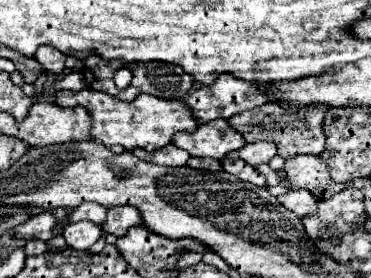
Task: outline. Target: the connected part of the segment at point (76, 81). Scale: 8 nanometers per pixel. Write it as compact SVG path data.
M71 72L55 84L56 90L80 91L86 87L84 77L80 72Z

